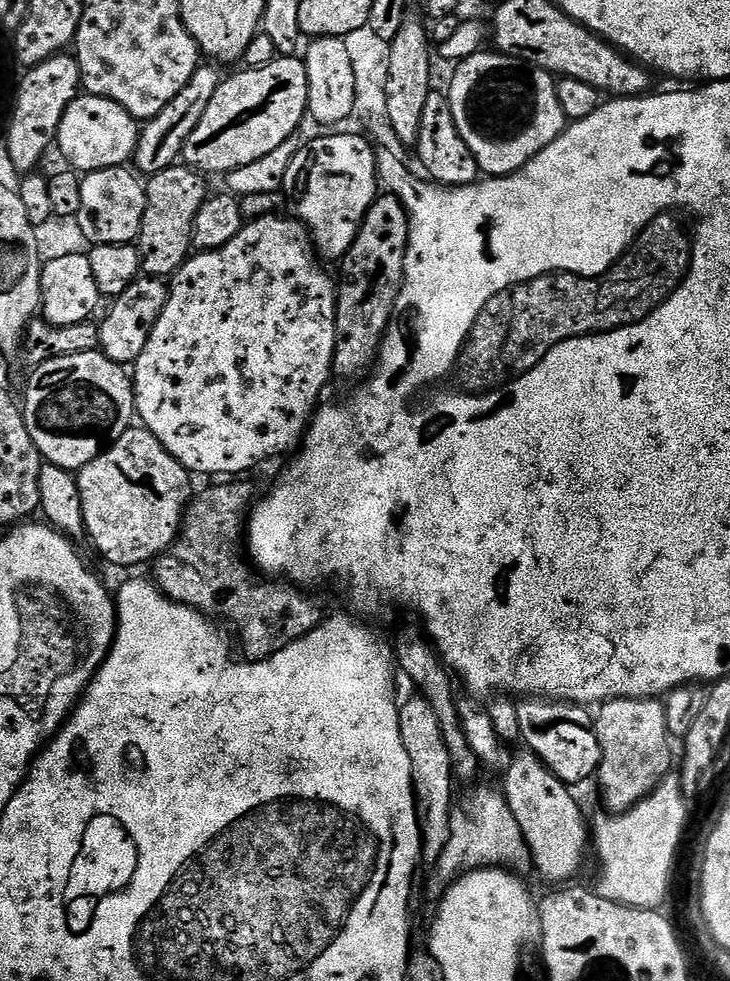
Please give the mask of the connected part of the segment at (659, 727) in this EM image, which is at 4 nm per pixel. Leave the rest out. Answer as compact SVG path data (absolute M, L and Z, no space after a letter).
M615 699L599 705L594 716L594 731L602 758L600 759L600 796L609 813L623 814L640 800L645 800L665 776L673 771L672 748L666 710L659 699L622 700Z

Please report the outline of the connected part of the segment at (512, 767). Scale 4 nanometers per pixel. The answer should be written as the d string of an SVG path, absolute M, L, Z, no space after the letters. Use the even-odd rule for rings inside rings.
M521 750L512 761L507 761L508 773L504 776L502 791L508 801L510 810L518 822L524 835L524 841L532 851L532 862L535 871L540 871L548 880L553 880L553 885L560 886L565 882L572 882L584 864L584 851L590 848L590 828L584 825L584 816L576 805L576 800L571 796L569 785L564 784L547 768L532 752Z

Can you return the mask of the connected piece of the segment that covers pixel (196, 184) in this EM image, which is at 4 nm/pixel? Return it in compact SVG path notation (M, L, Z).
M173 166L147 181L148 201L142 218L138 247L140 266L148 278L171 278L193 251L192 231L199 208L210 196L210 190L196 172Z

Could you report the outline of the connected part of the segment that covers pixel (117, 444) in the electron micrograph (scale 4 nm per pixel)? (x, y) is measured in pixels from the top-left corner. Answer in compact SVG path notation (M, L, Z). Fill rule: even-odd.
M143 426L127 428L114 443L109 444L99 456L95 456L85 468L79 469L75 477L81 492L82 514L84 515L87 539L112 564L120 568L136 568L155 561L176 543L184 523L184 509L193 495L193 477Z

